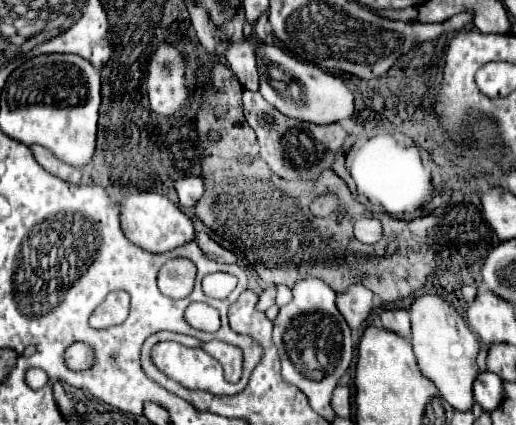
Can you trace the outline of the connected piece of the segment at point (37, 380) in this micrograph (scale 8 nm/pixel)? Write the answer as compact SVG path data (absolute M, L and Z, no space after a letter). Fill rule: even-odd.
M30 368L28 372L26 372L26 382L28 382L28 386L32 388L32 390L40 390L40 388L44 388L46 384L48 384L48 374L44 374L40 368Z

